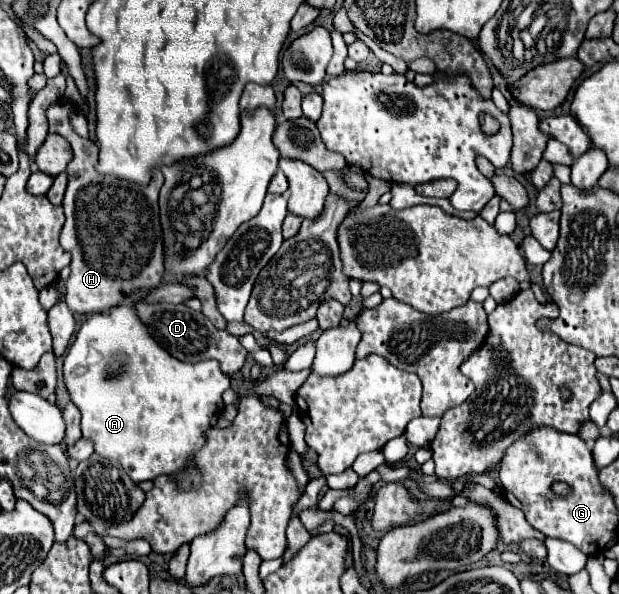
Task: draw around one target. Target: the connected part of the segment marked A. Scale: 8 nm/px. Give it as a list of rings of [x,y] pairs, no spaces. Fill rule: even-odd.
[[[119,304],[109,314],[93,314],[87,318],[67,350],[63,378],[71,402],[81,412],[81,432],[93,442],[95,454],[119,462],[137,484],[181,470],[183,464],[201,450],[207,440],[205,432],[211,428],[211,418],[219,416],[225,408],[221,396],[231,386],[231,378],[221,372],[219,362],[205,360],[187,364],[167,354],[147,334],[131,304]],[[115,358],[125,360],[125,370],[109,378],[109,364]]]

